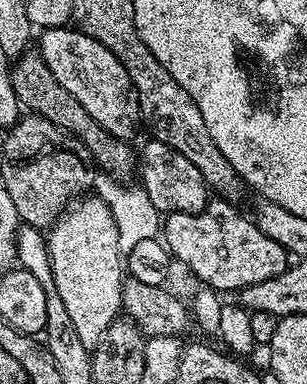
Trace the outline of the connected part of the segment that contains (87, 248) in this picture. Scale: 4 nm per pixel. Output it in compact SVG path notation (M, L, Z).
M88 196L77 201L71 209L60 215L55 226L47 231L46 241L55 289L58 296L62 296L62 304L66 304L66 312L70 315L70 324L74 324L74 332L78 332L78 340L82 340L82 344L91 352L106 336L112 323L117 321L124 305L126 258L120 250L115 218L102 199L97 196Z

